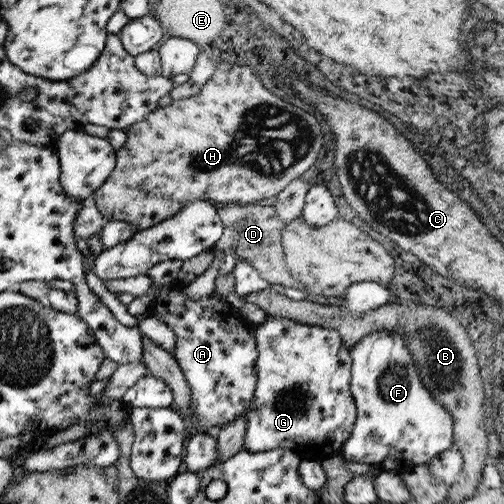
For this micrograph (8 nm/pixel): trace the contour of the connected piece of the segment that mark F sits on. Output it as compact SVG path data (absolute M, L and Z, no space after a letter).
M381 327L363 335L348 351L351 361L348 389L356 408L356 417L347 440L342 444L341 458L379 465L383 471L394 471L402 475L450 447L453 441L452 416L441 403L431 398L423 386L417 365L399 333Z

